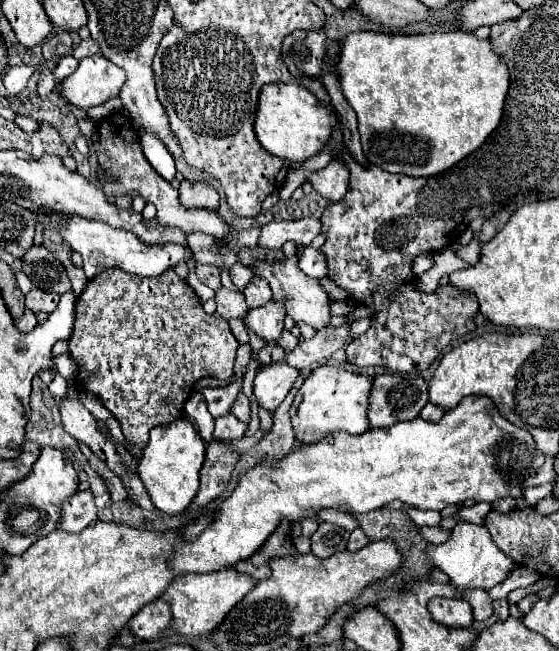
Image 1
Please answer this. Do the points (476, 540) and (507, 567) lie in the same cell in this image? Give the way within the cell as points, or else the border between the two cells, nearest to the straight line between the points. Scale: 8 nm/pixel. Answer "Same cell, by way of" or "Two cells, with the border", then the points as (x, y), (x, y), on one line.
Same cell, by way of (488, 550)

